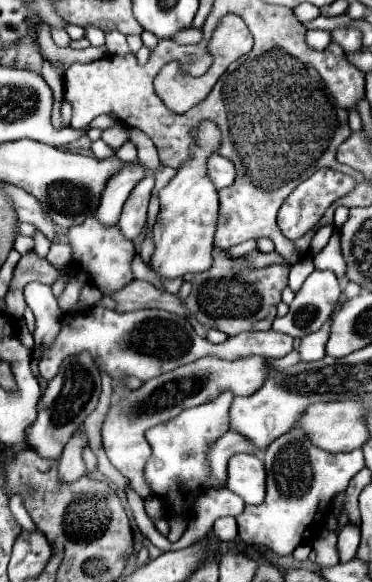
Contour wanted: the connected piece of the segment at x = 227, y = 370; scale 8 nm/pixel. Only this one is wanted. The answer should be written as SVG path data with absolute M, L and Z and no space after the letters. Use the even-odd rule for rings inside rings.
M206 355L202 359L196 359L188 365L182 365L178 369L170 371L170 373L162 373L162 375L146 381L140 389L130 391L126 397L122 397L118 403L114 403L102 423L102 445L104 445L104 451L110 459L110 463L130 481L132 489L140 497L148 497L150 491L148 491L148 487L144 483L144 475L142 475L142 467L144 467L146 459L150 457L150 445L144 439L146 429L172 419L174 415L178 415L180 411L184 411L188 407L208 403L224 391L230 391L240 397L254 395L272 373L276 373L276 371L270 367L270 359L260 357L260 355L240 357L234 361L218 359L216 355Z

